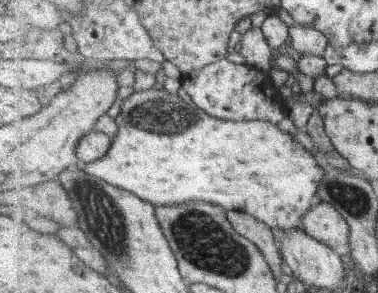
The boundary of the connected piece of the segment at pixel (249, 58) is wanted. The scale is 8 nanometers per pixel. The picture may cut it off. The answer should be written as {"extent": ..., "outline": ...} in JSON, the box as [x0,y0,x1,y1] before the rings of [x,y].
{"extent":[239,28,276,72],"outline":[[[251,28],[241,37],[242,48],[239,53],[239,59],[247,65],[269,72],[274,66],[273,59],[276,52],[270,47],[268,41],[264,38],[262,28]]]}

